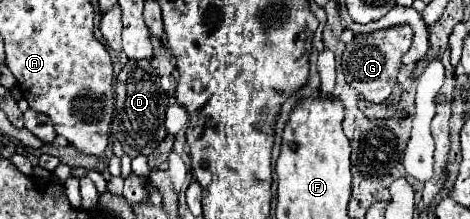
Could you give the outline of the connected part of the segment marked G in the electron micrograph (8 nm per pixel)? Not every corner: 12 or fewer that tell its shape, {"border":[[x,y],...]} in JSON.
{"border":[[410,26],[356,34],[346,44],[346,82],[384,102],[412,44]]}

